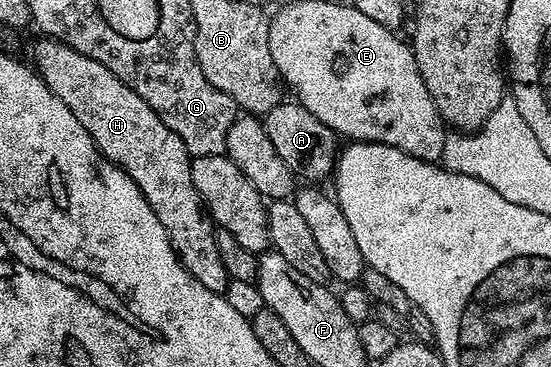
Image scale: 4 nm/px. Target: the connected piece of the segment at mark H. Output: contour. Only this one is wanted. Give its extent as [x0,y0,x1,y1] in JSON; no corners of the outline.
[32,37,228,294]

